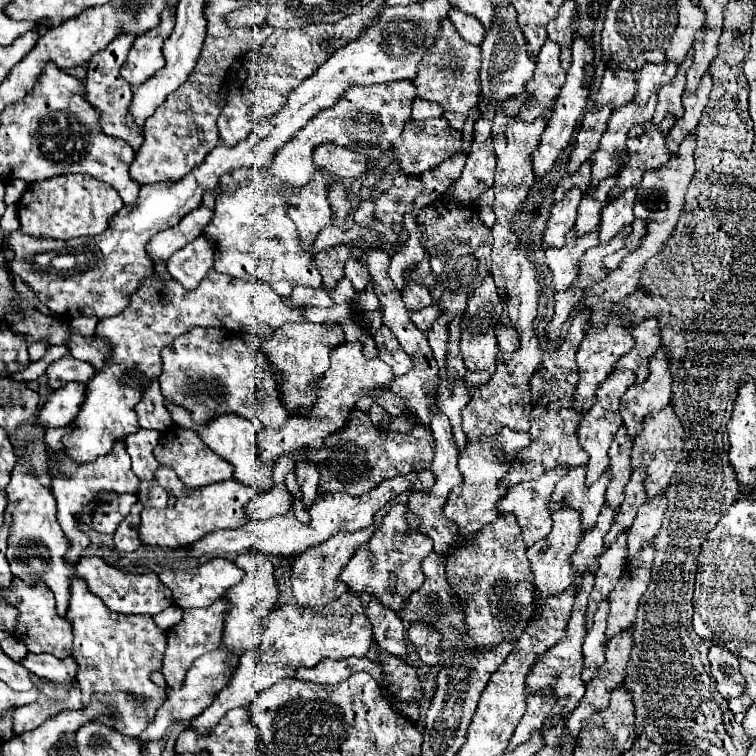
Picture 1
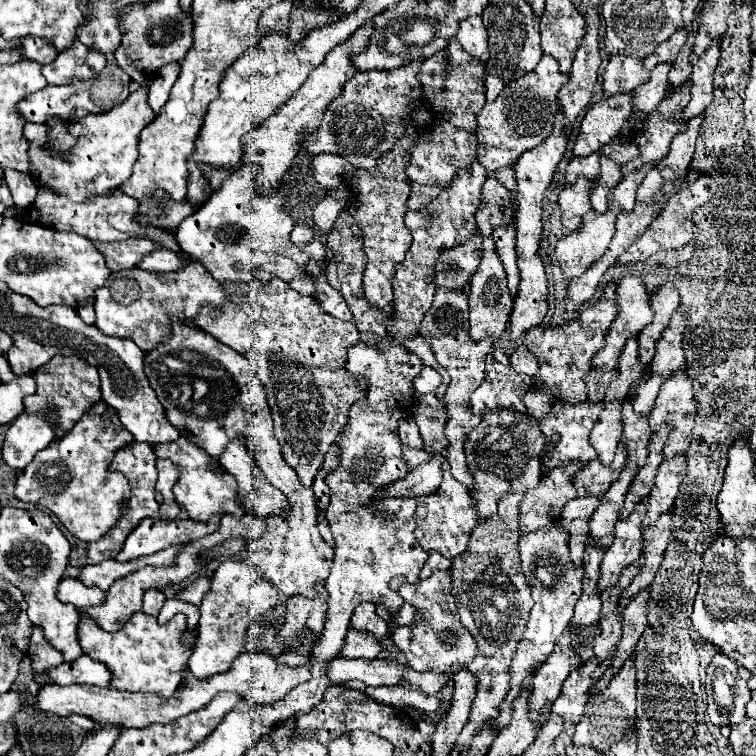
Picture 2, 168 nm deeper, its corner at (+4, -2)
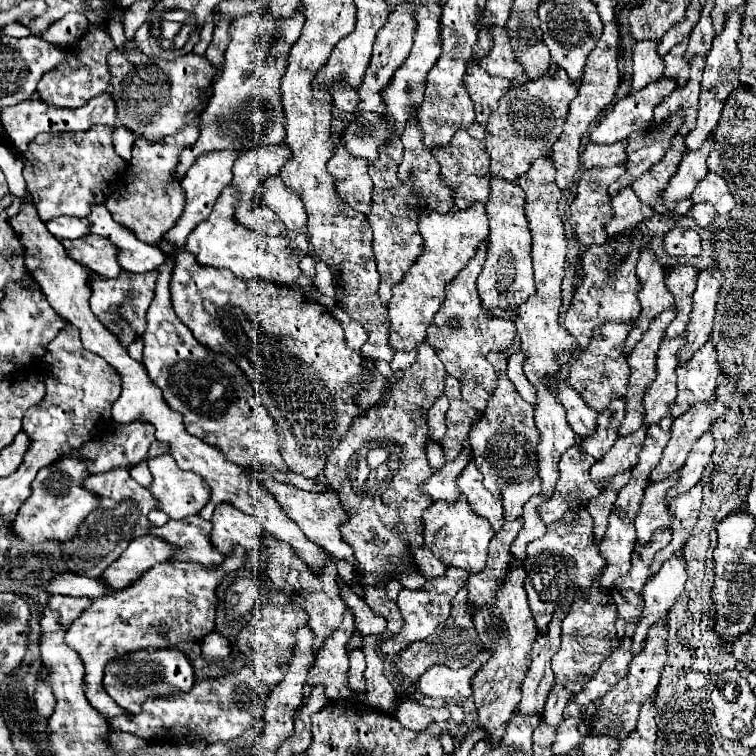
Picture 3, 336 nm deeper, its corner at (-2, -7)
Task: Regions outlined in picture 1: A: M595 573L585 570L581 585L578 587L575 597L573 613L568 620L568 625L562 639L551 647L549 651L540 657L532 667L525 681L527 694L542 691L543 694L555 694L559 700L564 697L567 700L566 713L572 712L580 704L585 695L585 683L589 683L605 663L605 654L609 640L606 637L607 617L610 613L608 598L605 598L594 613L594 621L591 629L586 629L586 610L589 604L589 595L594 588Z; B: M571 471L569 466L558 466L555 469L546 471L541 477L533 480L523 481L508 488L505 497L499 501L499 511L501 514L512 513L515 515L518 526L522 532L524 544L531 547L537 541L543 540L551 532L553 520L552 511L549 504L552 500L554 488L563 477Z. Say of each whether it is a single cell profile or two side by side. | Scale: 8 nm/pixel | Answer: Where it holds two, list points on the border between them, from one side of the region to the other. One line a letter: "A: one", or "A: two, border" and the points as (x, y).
A: two, border (588, 629), (582, 643), (583, 664), (581, 676), (585, 682)
B: one

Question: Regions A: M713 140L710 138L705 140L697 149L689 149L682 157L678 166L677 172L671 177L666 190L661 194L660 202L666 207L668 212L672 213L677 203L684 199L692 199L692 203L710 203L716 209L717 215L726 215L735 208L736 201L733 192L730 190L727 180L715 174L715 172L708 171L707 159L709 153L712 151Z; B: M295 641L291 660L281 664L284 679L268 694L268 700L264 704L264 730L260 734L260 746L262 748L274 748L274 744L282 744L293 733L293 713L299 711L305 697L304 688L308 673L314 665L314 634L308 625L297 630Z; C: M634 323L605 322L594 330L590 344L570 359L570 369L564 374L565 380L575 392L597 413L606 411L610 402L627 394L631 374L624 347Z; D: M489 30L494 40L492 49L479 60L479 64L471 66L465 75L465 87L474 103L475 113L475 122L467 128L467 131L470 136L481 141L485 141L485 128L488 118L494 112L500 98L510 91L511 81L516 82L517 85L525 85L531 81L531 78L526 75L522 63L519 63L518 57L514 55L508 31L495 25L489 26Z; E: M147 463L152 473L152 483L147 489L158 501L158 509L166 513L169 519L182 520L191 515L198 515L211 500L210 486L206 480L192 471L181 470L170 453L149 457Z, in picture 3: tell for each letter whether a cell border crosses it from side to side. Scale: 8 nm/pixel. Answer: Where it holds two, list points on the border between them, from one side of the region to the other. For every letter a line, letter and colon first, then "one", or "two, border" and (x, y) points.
A: two, border (708, 171), (698, 182), (690, 197)
B: one
C: one
D: two, border (478, 65), (491, 75), (506, 77), (511, 80)
E: one

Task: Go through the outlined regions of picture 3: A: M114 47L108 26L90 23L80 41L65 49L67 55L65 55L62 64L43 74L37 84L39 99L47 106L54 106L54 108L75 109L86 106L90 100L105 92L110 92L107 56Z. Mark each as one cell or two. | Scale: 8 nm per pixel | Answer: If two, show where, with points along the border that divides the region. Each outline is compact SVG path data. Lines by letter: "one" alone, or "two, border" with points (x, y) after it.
A: one

